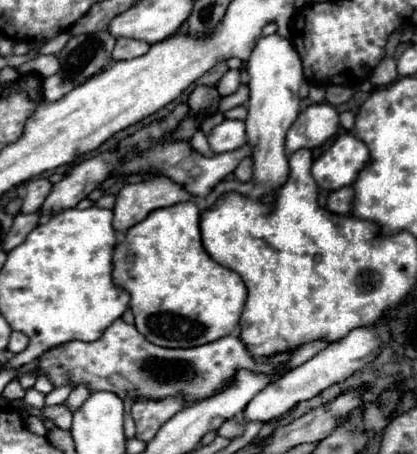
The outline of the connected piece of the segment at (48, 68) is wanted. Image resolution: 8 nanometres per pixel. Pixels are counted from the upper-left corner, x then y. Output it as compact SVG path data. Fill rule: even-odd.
M39 54L37 58L33 58L27 64L23 64L23 66L17 68L17 72L39 72L43 78L53 76L59 70L61 70L61 66L59 66L59 60L57 60L55 54L49 54L49 56Z

